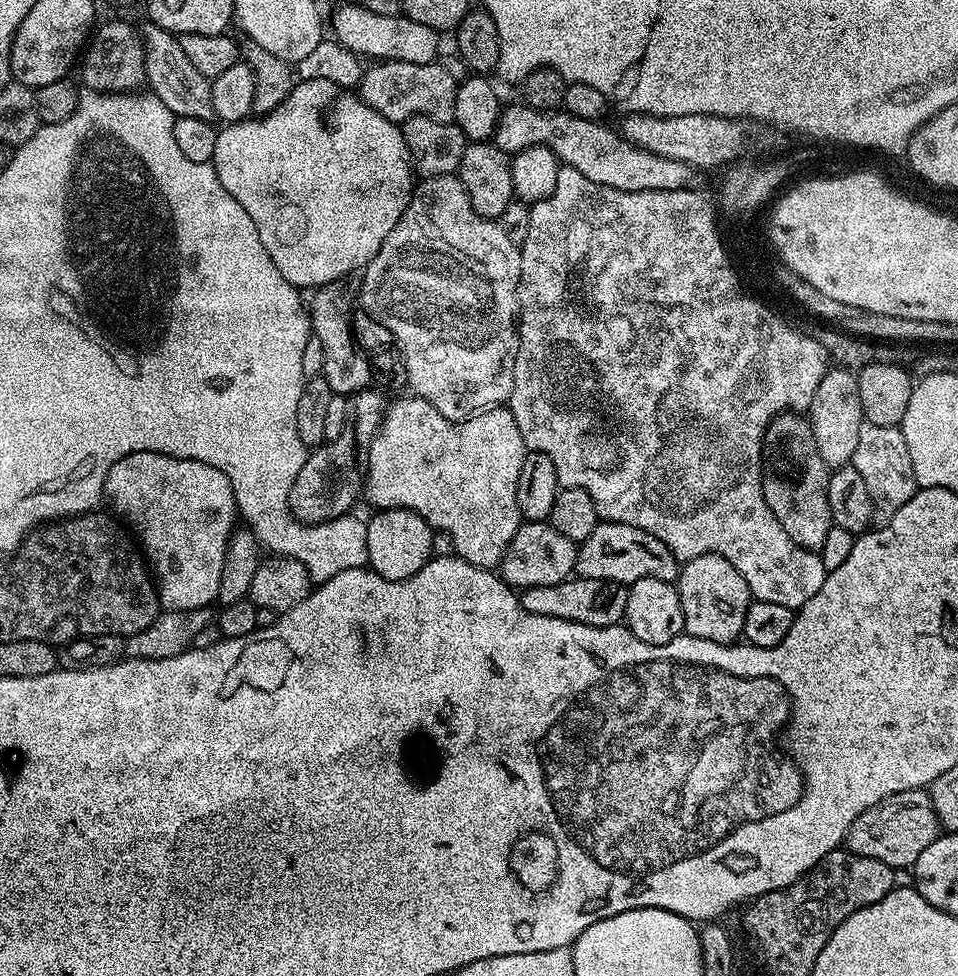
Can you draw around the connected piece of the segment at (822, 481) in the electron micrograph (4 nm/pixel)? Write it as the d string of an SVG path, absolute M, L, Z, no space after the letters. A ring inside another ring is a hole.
M791 410L780 412L770 423L764 435L764 497L766 504L778 518L782 530L790 534L790 538L798 546L818 550L826 534L832 529L832 511L828 501L828 478L830 469L822 462L822 454L818 454L818 446L814 442L812 425L807 415Z

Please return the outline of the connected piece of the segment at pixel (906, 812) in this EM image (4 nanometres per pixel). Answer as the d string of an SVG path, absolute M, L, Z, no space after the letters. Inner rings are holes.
M912 788L909 792L890 794L882 802L870 806L870 810L858 814L848 831L846 848L866 858L878 858L878 862L886 862L886 866L894 870L911 869L918 854L922 854L941 832L931 795L923 788Z

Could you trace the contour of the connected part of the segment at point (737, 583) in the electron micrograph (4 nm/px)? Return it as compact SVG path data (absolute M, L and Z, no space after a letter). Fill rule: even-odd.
M702 554L693 560L683 561L678 577L680 601L682 602L682 618L684 619L684 632L694 638L702 638L719 644L737 643L744 635L744 623L746 622L746 610L754 597L752 591L746 586L746 578L726 562L718 554Z

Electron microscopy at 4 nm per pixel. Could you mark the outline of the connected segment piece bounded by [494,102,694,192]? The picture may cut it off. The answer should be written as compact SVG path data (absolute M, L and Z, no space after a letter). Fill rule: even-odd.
M517 102L503 109L496 127L494 143L504 152L515 154L528 147L548 147L566 168L586 174L590 182L610 186L614 190L645 192L646 190L678 190L687 188L693 182L694 170L686 162L674 158L662 158L650 154L650 150L636 148L620 135L619 131L603 128L599 120L587 120L572 116L569 112L537 112L523 102Z

